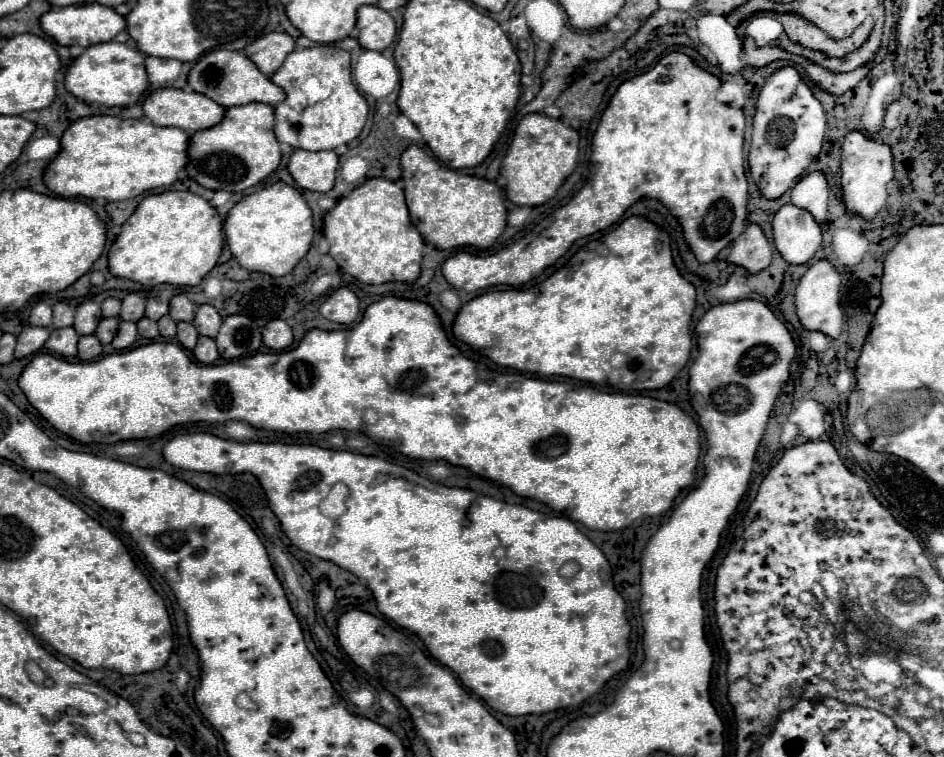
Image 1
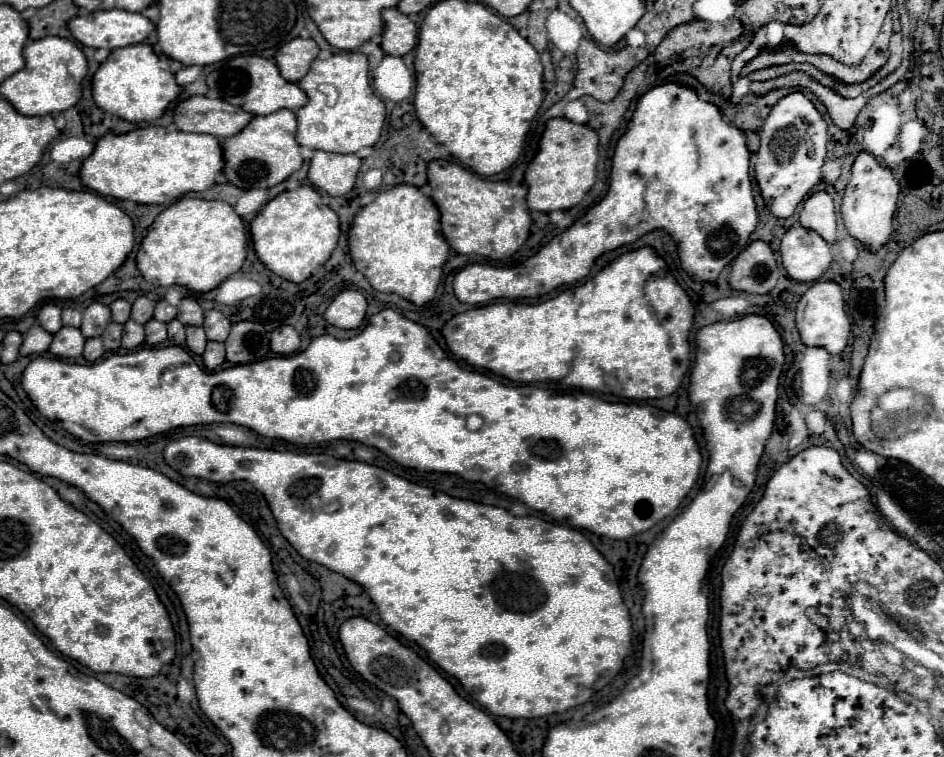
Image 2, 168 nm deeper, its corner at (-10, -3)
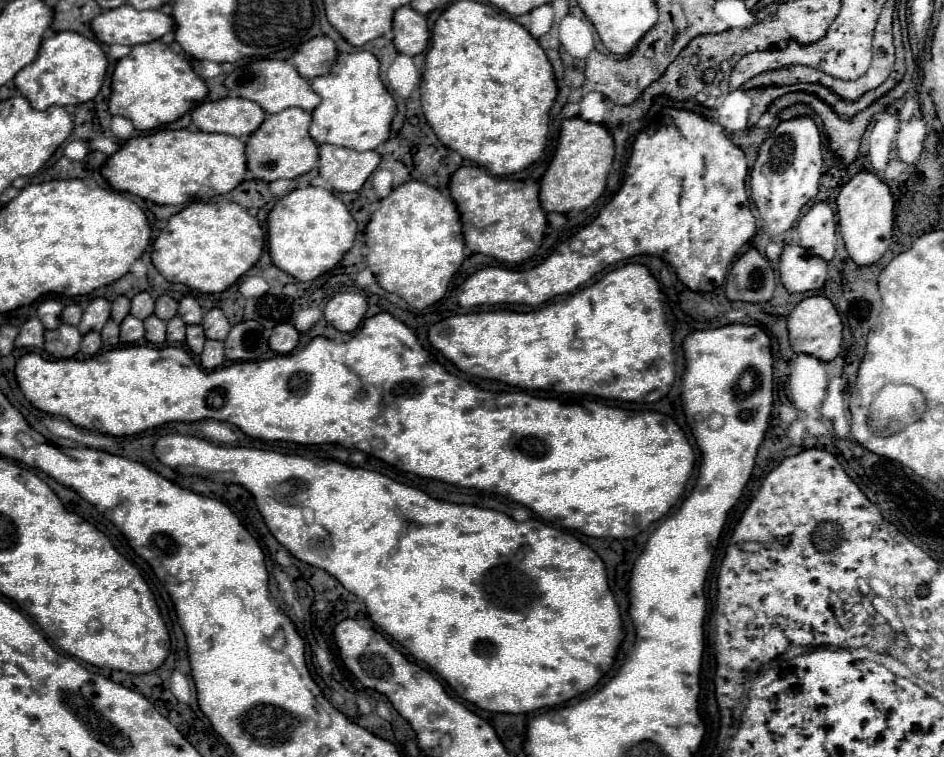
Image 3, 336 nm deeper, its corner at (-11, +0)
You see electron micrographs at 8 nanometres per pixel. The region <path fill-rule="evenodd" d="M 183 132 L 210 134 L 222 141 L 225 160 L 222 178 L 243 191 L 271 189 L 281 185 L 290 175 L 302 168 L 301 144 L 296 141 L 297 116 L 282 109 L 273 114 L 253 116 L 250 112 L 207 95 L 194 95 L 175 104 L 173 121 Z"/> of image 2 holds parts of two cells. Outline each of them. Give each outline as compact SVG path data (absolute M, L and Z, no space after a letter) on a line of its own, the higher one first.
M207 94L176 102L173 122L183 132L210 134L222 141L242 132L252 118L250 112Z
M282 109L273 114L253 116L242 132L222 140L225 160L222 178L243 191L271 189L281 185L290 175L302 168L301 144L296 141L297 116L292 110Z

